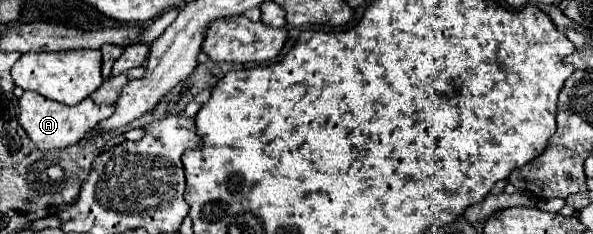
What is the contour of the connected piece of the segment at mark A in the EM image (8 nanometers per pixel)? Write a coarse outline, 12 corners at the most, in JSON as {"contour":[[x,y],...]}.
{"contour":[[34,91],[18,123],[40,151],[82,141],[114,105],[90,97],[74,107]]}

